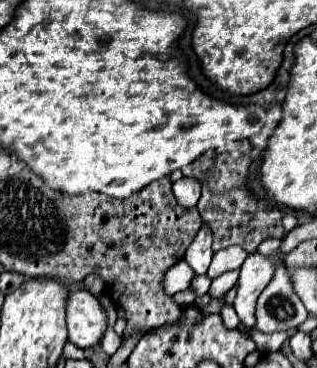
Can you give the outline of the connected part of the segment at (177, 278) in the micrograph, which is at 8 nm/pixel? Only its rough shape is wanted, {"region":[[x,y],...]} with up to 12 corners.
{"region":[[185,261],[175,265],[163,277],[167,295],[187,289],[193,275]]}

